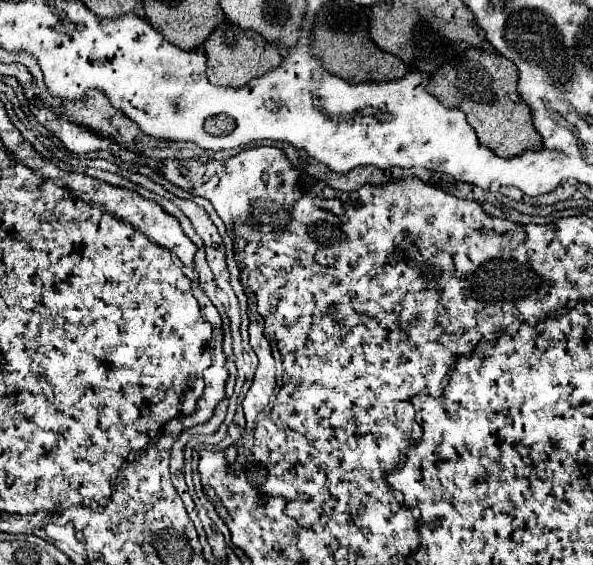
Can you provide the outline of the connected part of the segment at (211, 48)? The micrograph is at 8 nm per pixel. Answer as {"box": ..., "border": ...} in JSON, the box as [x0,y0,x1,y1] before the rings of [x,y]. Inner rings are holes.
{"box":[204,20,282,88],"border":[[[230,20],[216,26],[216,30],[208,36],[208,40],[204,42],[204,54],[208,60],[208,80],[212,84],[232,86],[232,88],[244,86],[252,78],[266,74],[268,70],[276,68],[282,60],[278,46],[274,46],[272,42],[268,42],[262,34],[254,30],[242,30]]]}

